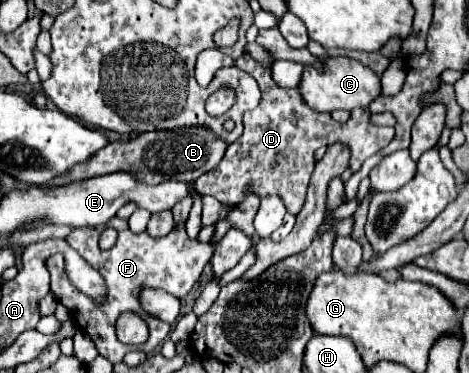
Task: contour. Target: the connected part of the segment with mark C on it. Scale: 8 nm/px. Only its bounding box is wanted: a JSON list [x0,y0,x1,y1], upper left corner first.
[299,56,381,112]

